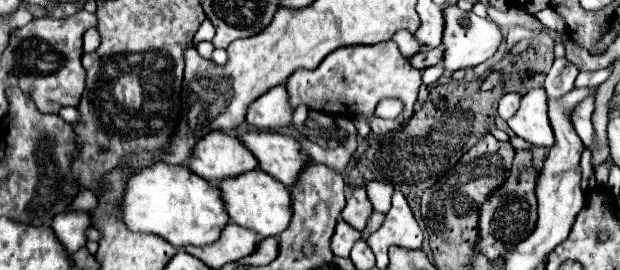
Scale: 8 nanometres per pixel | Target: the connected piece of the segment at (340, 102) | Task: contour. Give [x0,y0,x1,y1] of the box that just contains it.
[287,40,421,134]

